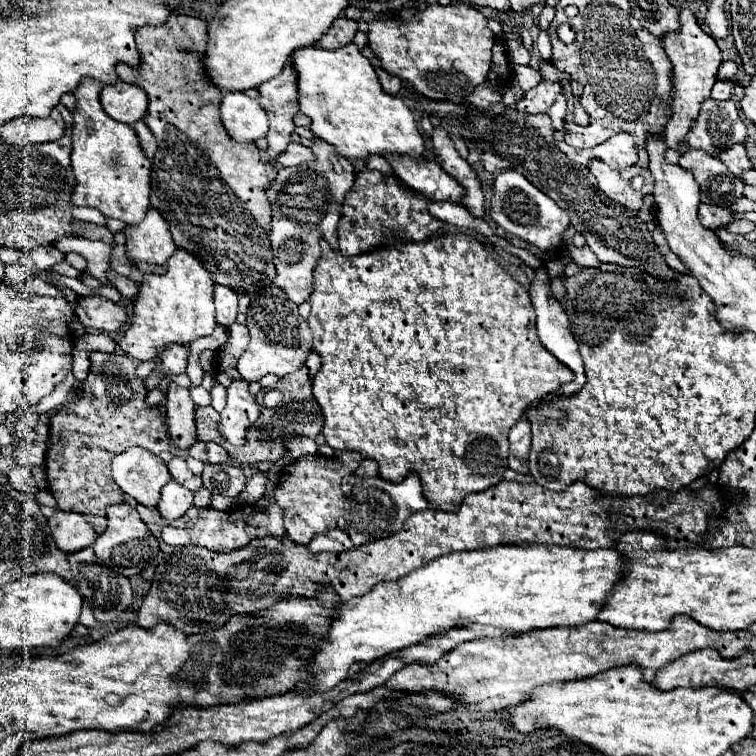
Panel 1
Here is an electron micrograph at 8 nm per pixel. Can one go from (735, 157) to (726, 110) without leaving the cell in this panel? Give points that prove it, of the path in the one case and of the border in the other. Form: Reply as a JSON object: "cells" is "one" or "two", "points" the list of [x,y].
{"cells":"two","points":[[716,155],[717,151],[723,150],[727,147],[732,147],[734,144],[744,145]]}

